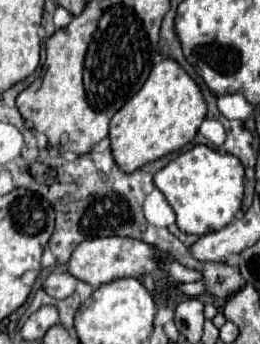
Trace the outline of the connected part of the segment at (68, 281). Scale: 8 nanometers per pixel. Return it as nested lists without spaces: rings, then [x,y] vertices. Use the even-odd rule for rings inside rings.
[[[51,272],[45,282],[43,282],[43,290],[53,296],[53,298],[67,298],[75,292],[77,280],[69,274],[69,272]]]

